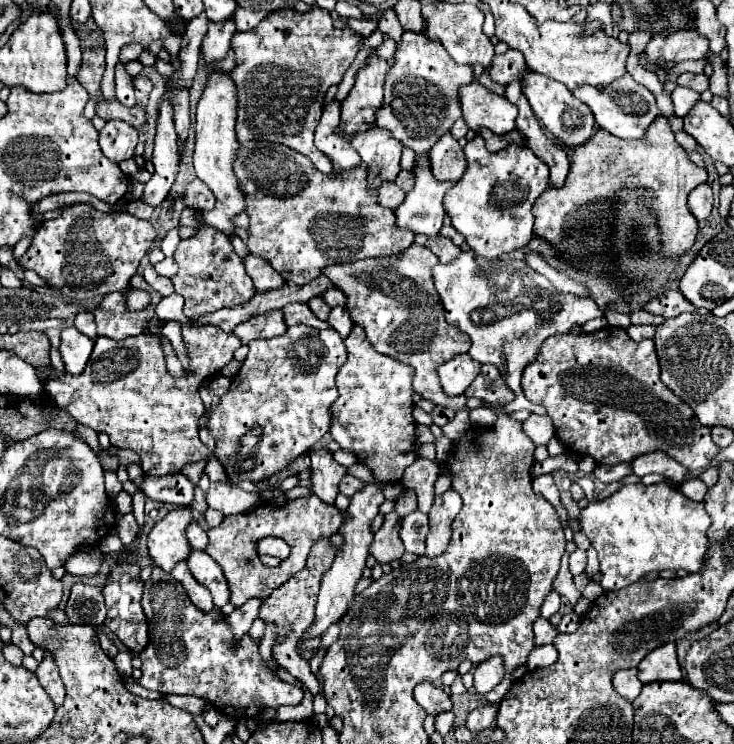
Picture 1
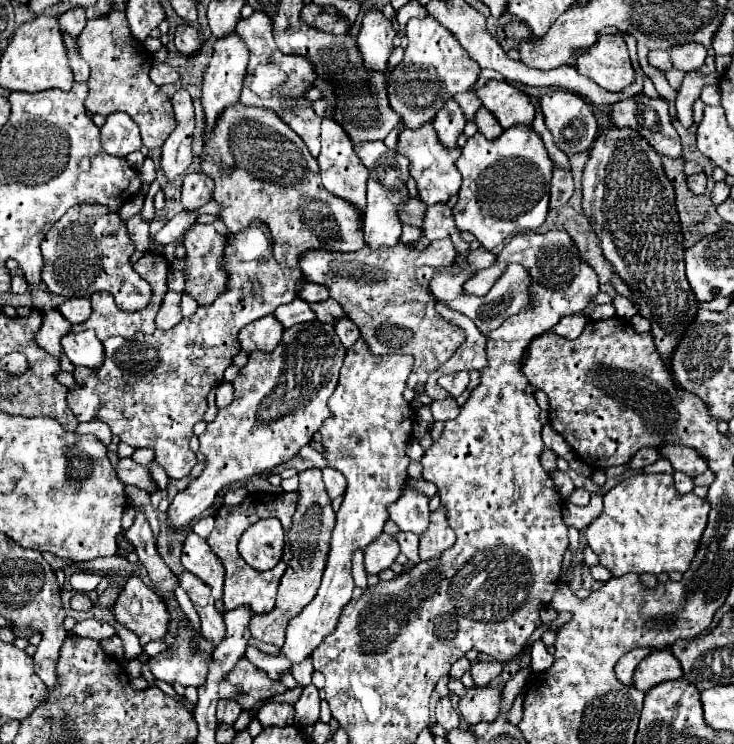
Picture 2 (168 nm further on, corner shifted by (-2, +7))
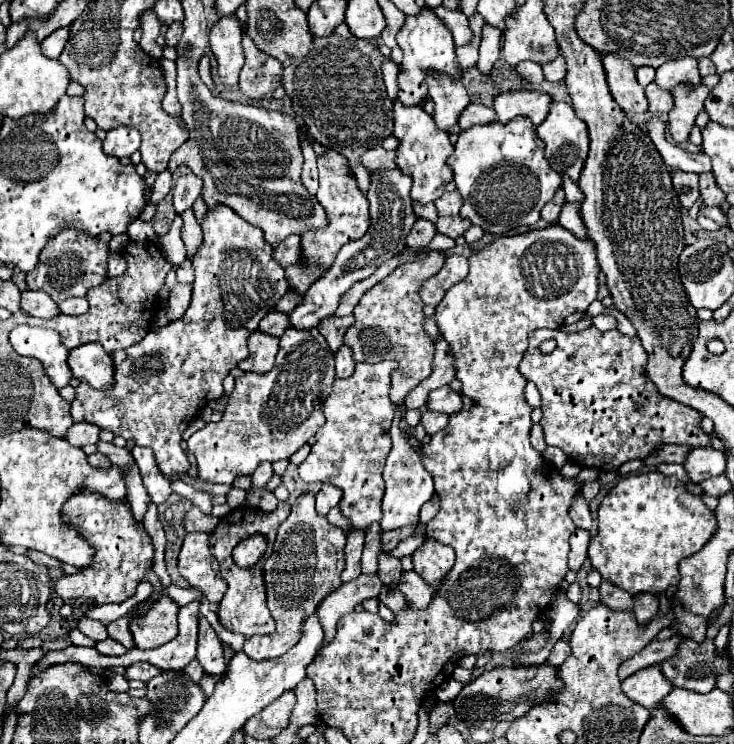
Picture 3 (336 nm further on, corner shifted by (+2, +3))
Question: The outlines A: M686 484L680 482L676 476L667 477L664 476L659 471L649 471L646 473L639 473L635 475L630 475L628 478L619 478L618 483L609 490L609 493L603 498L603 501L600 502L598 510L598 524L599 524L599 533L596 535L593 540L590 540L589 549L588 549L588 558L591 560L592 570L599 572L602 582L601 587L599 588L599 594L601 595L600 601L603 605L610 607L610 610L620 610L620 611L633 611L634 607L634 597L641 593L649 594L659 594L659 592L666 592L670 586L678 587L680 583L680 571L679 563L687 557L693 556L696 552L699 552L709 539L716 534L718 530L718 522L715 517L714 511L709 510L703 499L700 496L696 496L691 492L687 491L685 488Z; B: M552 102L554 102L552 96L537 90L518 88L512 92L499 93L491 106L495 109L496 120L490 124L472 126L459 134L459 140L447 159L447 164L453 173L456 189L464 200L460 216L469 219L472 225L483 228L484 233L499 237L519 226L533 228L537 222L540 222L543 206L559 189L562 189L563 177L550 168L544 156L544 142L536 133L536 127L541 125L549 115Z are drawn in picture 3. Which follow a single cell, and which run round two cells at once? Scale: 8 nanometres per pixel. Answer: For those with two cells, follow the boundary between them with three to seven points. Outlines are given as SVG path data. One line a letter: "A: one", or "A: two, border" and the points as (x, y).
A: two, border (602, 581), (610, 581), (634, 596)
B: two, border (496, 119), (507, 121), (516, 116), (525, 116), (535, 127)

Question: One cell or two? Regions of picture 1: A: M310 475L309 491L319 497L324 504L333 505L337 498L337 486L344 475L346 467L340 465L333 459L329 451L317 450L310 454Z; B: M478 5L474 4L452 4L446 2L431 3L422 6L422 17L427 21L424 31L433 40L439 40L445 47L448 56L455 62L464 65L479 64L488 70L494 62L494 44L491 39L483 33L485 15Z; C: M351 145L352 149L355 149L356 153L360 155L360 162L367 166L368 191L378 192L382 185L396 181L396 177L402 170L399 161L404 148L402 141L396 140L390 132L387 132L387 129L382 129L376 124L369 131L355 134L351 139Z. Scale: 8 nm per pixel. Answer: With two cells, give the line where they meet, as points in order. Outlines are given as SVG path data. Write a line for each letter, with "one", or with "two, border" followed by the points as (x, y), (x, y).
A: one
B: one
C: one

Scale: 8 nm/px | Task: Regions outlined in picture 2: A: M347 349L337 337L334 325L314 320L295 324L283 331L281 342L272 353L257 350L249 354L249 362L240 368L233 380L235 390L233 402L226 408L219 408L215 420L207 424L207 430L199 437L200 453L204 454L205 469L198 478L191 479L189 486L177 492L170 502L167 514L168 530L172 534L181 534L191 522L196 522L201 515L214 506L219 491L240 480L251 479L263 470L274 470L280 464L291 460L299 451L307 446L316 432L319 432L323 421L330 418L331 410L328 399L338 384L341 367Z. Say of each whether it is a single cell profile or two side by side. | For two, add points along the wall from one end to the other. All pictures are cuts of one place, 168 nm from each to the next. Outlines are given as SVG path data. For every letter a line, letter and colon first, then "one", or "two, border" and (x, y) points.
A: one

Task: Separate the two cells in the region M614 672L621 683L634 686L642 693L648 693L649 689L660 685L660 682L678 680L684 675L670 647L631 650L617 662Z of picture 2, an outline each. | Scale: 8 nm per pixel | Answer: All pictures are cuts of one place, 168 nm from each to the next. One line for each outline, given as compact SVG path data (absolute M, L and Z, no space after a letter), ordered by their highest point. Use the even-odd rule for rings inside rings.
M670 647L652 649L650 654L637 665L633 686L642 693L648 693L649 689L660 685L660 682L678 680L683 675L681 664L674 658Z
M636 648L624 654L614 667L617 679L626 686L633 686L633 676L637 665L643 658L646 658L651 651L652 649Z

